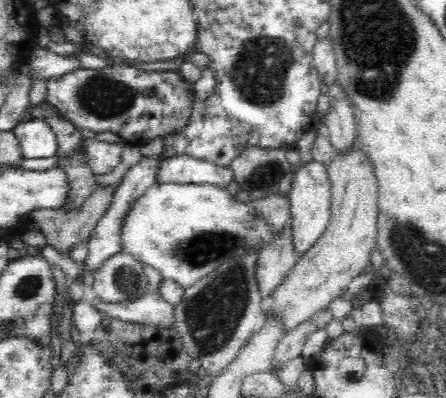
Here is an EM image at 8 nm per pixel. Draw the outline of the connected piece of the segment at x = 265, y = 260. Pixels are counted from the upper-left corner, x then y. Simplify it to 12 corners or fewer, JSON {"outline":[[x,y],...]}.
{"outline":[[291,219],[260,248],[255,277],[263,300],[297,262]]}

